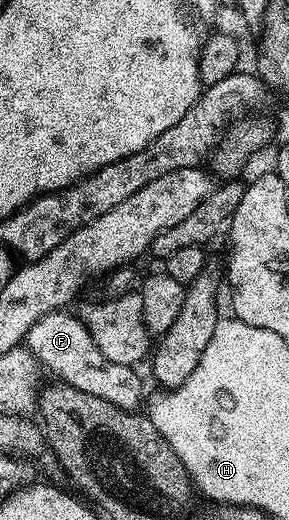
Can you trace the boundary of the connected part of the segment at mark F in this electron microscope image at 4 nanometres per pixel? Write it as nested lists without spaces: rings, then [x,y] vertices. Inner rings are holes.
[[[62,309],[42,316],[27,333],[25,346],[39,360],[41,367],[56,373],[55,377],[59,381],[70,384],[82,392],[102,396],[102,400],[110,400],[110,404],[123,410],[136,410],[144,398],[144,386],[136,375],[137,371],[133,367],[106,360],[106,356],[98,352],[98,344],[94,344],[88,327],[77,315],[75,318],[68,313],[67,309]]]

